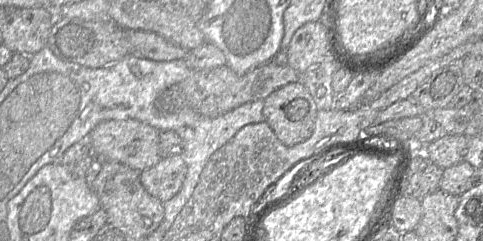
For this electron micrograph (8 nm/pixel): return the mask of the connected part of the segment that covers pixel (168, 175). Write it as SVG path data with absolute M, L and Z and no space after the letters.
M172 155L140 172L140 181L151 196L164 203L179 192L186 174L187 166L182 157Z

